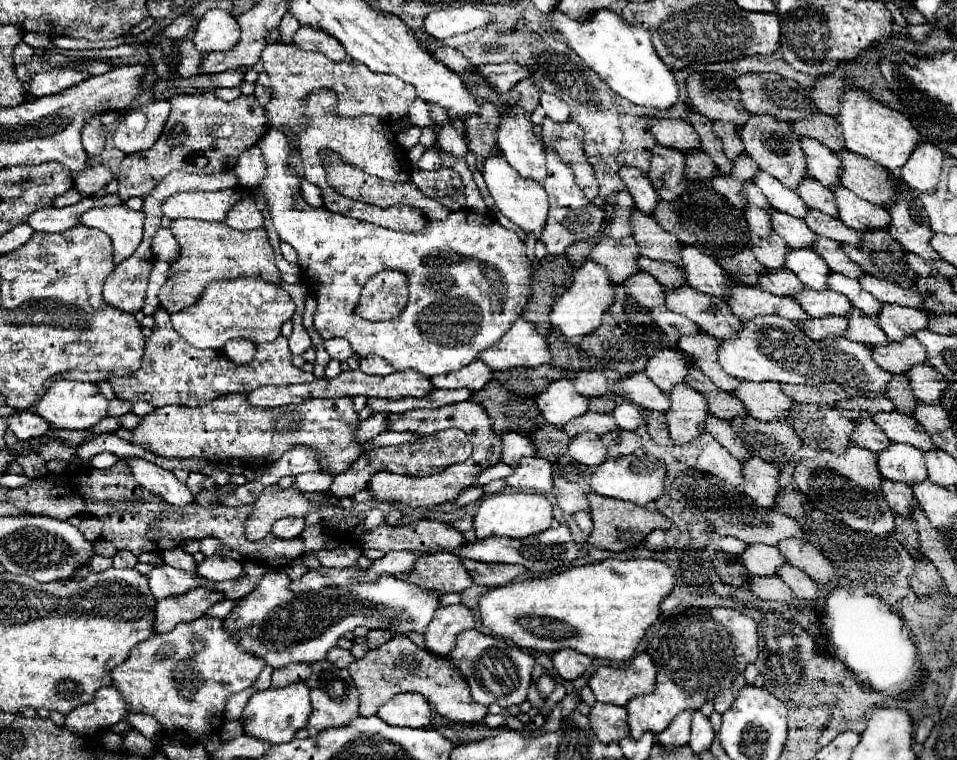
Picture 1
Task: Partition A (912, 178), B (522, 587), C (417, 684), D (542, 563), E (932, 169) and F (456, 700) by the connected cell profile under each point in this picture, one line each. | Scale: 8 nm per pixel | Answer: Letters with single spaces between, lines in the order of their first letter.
A E
B
C F
D

